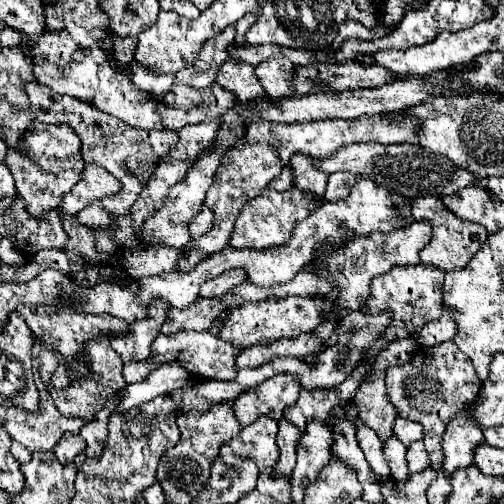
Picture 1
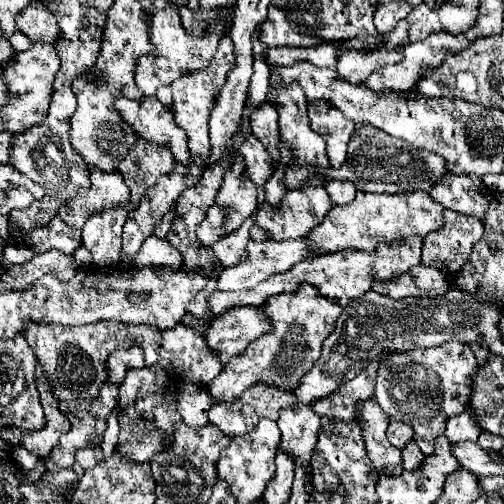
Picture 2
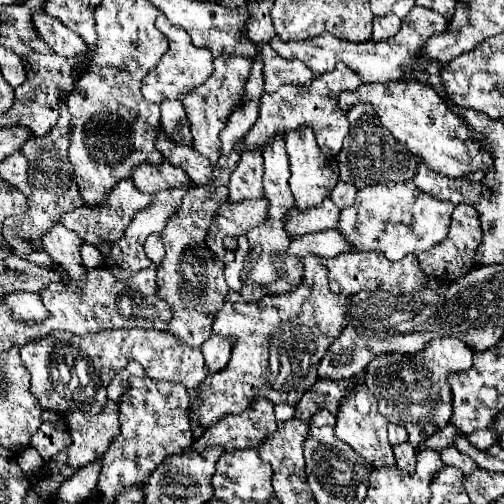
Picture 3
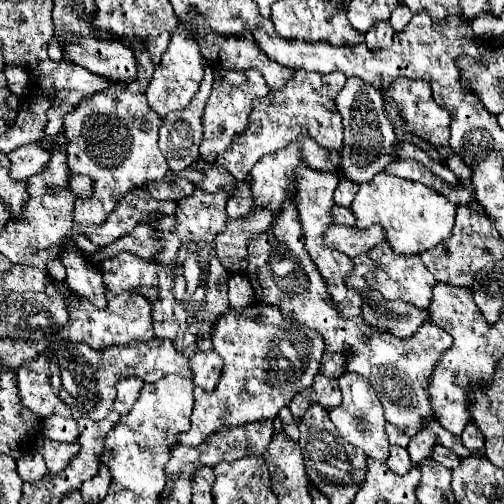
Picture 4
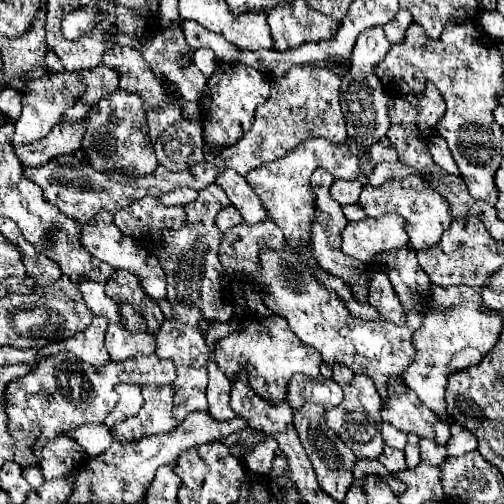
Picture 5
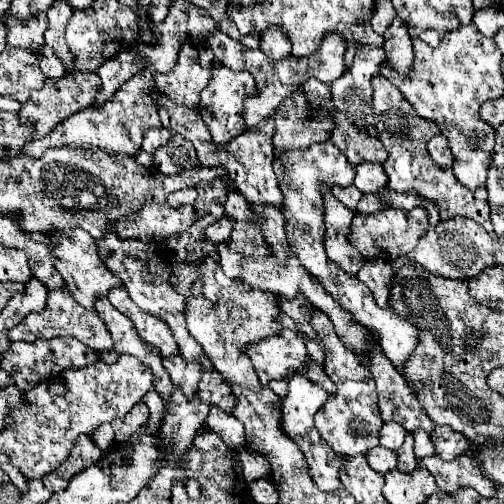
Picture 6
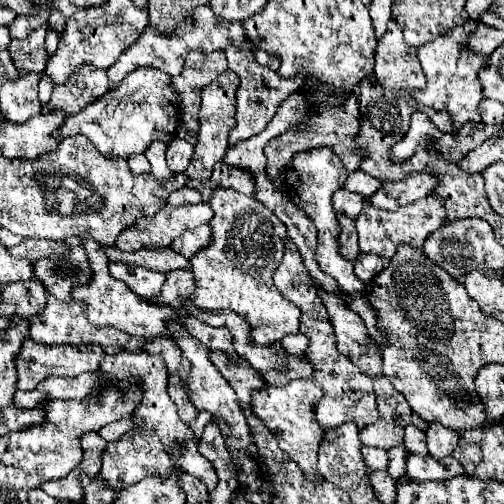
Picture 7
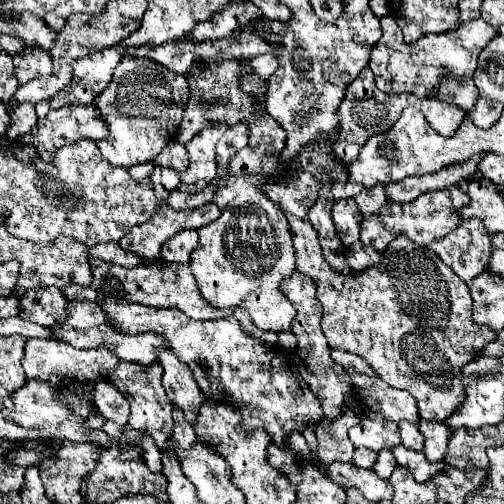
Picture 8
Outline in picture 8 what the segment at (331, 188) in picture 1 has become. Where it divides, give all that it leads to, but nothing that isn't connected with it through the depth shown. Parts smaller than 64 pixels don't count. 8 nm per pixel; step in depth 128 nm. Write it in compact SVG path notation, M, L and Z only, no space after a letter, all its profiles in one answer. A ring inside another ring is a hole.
M354 198L338 200L332 206L332 220L336 226L336 234L344 246L352 246L360 236L360 210L356 208Z

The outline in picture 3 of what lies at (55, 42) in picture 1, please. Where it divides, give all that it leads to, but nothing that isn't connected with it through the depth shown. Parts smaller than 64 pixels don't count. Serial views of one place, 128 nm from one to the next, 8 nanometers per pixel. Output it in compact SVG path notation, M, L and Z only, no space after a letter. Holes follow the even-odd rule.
M164 136L158 138L156 148L162 152L162 156L166 160L170 160L174 166L180 166L190 180L200 186L200 184L208 184L208 180L212 180L212 172L214 172L214 164L200 156L194 148L190 146L174 146L172 142L168 142Z

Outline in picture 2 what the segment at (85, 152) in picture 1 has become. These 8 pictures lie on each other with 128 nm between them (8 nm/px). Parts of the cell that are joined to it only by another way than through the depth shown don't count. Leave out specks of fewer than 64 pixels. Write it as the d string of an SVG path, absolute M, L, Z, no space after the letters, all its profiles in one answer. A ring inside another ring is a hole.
M138 138L132 152L118 166L118 172L124 176L124 182L132 192L128 206L136 208L142 194L152 184L156 184L160 176L166 176L168 172L172 172L172 164L174 164L174 158L168 148L152 144L144 138ZM122 208L114 212L100 212L92 216L82 228L82 244L92 252L94 264L112 266L120 260L122 248L122 226L126 216L122 216Z

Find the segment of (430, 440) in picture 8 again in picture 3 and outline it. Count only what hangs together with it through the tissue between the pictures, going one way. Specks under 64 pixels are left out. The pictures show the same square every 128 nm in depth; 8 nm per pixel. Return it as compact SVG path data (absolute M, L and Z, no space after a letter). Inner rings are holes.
M486 428L486 430L476 430L476 432L472 432L472 434L468 436L468 440L470 440L472 446L484 450L484 448L490 448L498 438L496 438L496 434L494 434L490 428Z

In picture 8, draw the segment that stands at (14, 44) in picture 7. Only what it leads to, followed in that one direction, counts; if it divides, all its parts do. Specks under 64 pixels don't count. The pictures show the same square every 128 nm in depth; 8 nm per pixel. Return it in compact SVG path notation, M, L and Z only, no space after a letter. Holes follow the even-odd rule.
M24 48L20 54L14 56L14 68L18 84L26 84L36 76L48 76L48 72L52 72L52 58L44 50Z

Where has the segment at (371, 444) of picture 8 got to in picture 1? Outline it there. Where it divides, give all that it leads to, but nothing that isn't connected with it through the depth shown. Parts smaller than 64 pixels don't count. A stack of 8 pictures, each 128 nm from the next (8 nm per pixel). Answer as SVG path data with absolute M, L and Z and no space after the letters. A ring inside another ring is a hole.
M398 416L398 418L396 418L396 422L394 422L394 436L396 436L402 444L410 446L412 442L422 440L424 432L422 432L422 426L420 426L418 422L404 420L404 418L400 418L400 416Z

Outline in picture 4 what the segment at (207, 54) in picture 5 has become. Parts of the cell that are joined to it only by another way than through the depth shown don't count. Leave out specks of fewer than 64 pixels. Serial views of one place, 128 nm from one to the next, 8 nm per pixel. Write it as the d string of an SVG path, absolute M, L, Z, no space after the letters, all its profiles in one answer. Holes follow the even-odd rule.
M204 60L204 78L200 82L200 90L196 92L194 100L184 108L184 112L170 112L160 126L158 146L160 146L160 152L164 154L164 158L168 160L170 170L174 170L174 172L192 166L200 156L198 146L200 146L200 136L202 136L202 114L204 114L204 104L210 96L210 88L212 88L212 64L208 64L208 60Z

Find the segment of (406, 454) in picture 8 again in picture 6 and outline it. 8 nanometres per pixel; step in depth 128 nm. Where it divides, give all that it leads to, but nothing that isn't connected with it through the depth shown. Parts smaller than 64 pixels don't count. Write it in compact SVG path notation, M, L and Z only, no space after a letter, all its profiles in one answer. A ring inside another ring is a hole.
M430 456L424 460L418 460L420 468L426 468L440 490L444 492L454 492L462 486L472 486L476 488L478 494L490 498L496 492L496 484L492 484L480 470L478 470L478 462L476 458L470 456L462 456L456 460L442 460L440 456Z

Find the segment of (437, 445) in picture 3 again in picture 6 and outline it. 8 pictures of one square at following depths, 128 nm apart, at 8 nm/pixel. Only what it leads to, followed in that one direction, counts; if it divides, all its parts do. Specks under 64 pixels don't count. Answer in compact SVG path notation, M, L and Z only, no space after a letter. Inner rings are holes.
M408 434L406 440L404 440L404 444L396 450L396 454L398 454L396 470L400 470L400 472L412 472L416 468L416 458L414 458L414 452L412 452L412 448L414 448L412 444L414 444L412 436Z

